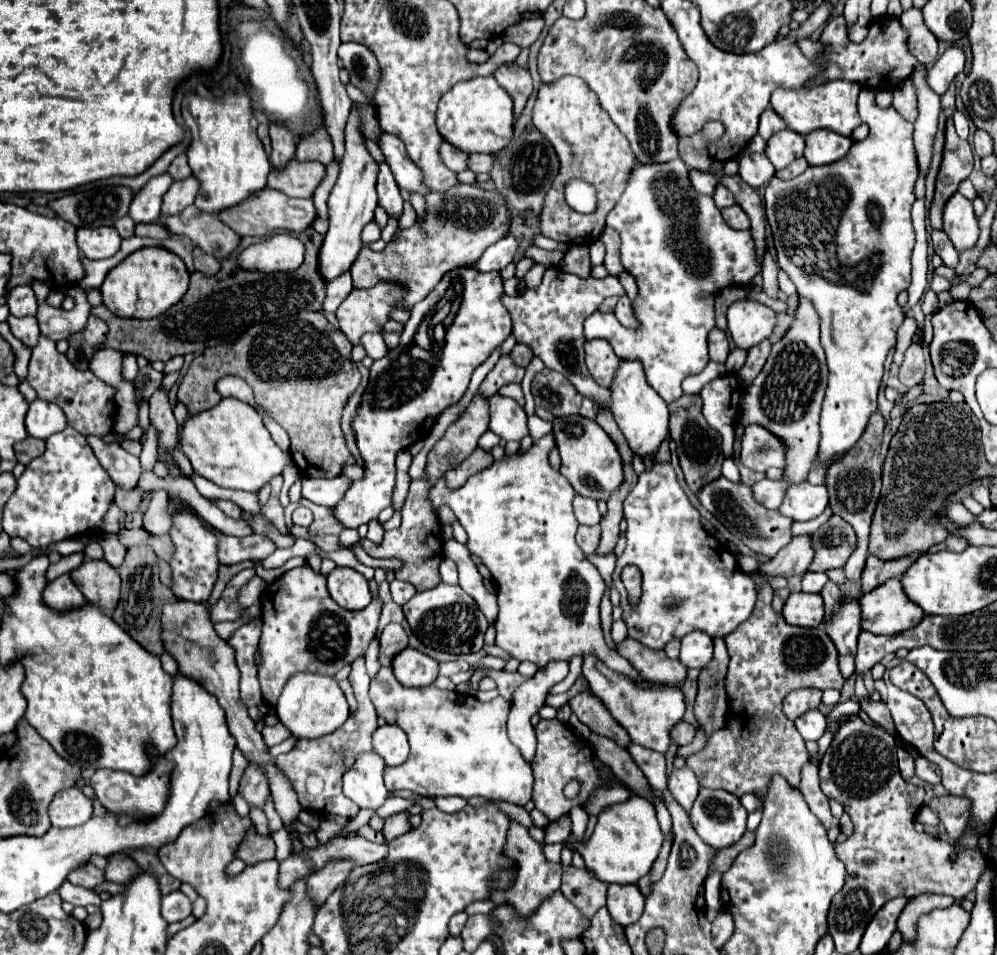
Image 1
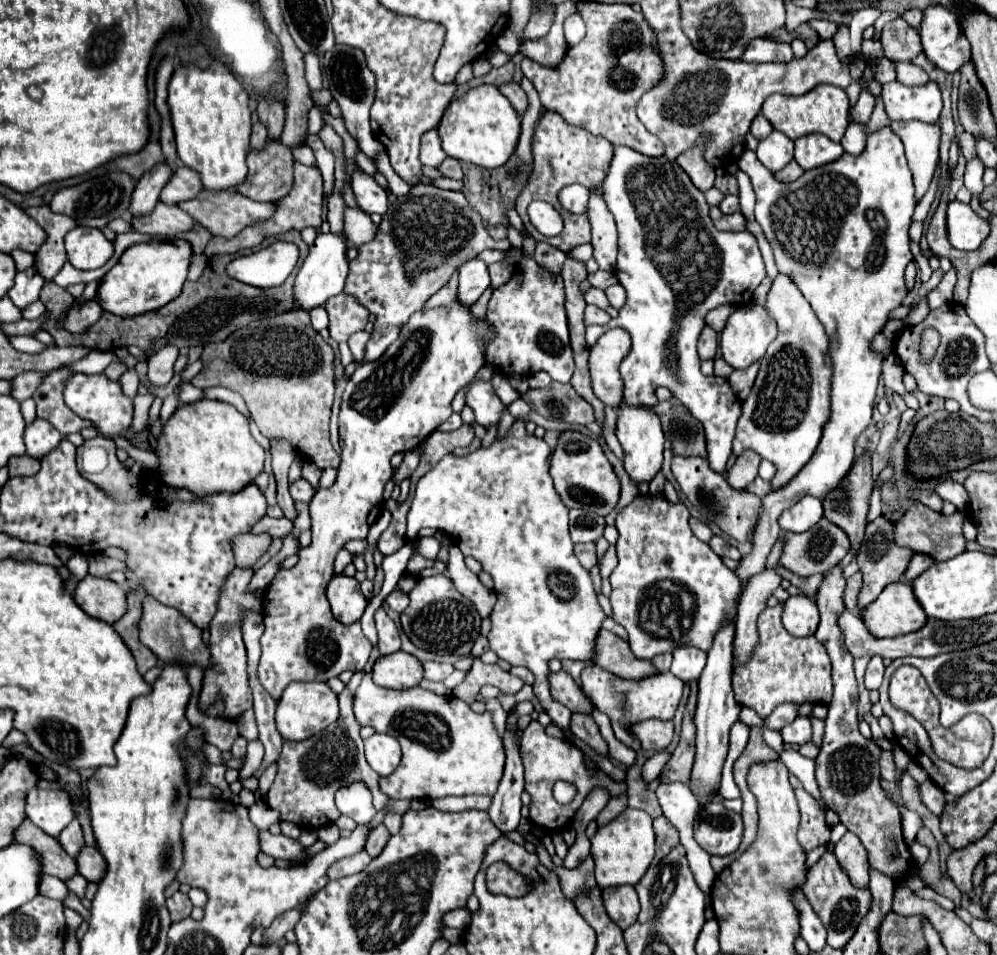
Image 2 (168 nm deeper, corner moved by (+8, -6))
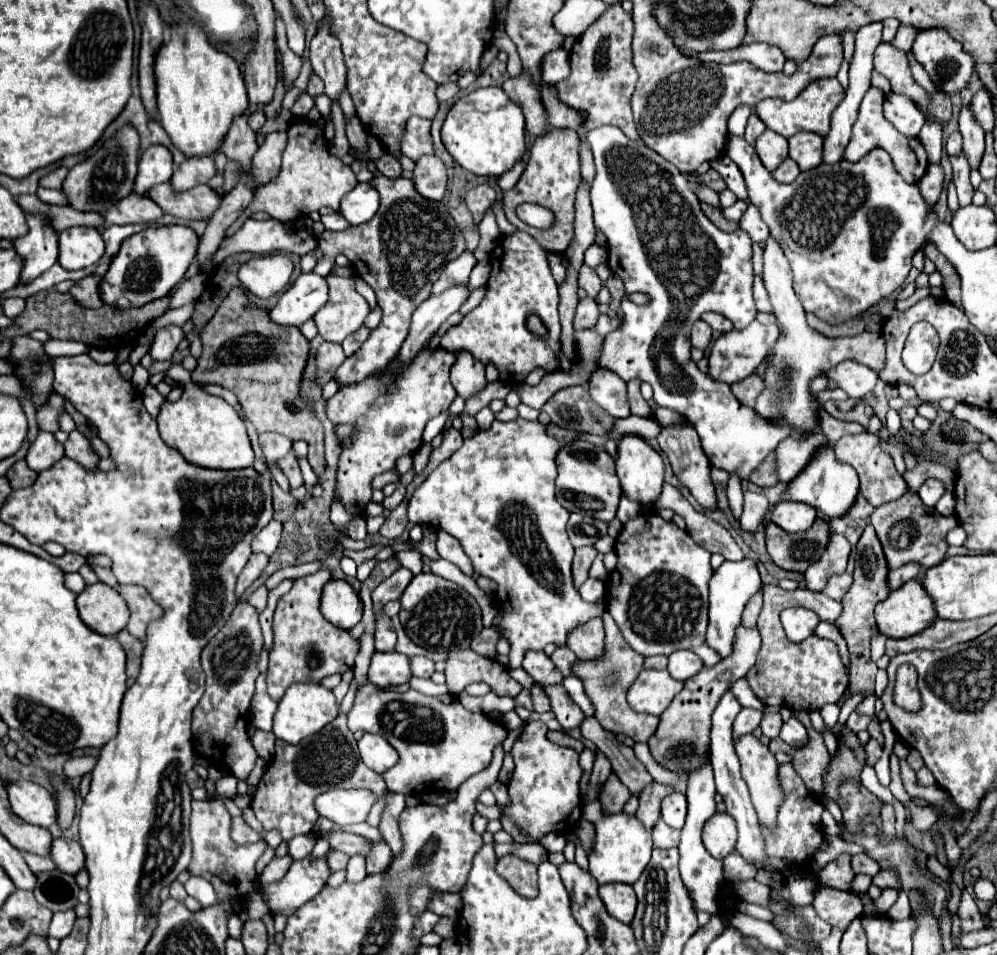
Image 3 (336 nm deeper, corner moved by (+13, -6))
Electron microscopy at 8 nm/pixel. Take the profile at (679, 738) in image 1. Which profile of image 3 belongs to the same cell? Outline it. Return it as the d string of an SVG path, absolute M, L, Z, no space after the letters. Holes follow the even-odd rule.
M605 611L603 613L603 623L605 623L605 647L603 647L603 657L599 661L575 661L571 665L571 671L575 677L583 681L587 697L591 697L591 703L595 705L595 719L601 723L603 729L611 733L623 733L631 737L635 743L647 743L647 739L655 733L659 725L659 717L649 715L649 713L635 713L629 703L627 703L627 691L633 685L635 677L639 677L639 671L643 669L645 657L635 653L627 641L623 639L619 627L611 619L611 615Z

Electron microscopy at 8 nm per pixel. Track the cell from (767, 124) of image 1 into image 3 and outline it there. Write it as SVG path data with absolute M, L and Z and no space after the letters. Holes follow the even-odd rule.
M753 111L751 113L751 117L749 117L749 121L747 121L747 129L745 129L745 139L753 145L755 141L757 141L757 137L765 131L767 127L765 127L765 123L757 117L757 113Z

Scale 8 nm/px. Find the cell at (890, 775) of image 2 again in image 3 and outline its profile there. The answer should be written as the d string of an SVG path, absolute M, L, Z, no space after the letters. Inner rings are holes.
M869 739L865 745L863 745L863 749L865 749L865 755L867 755L867 763L869 765L875 765L875 761L881 757L881 745L877 743L877 739Z

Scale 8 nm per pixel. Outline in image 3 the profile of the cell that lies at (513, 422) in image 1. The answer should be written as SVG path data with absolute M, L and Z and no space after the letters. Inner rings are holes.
M457 349L453 355L455 355L455 363L451 367L451 383L457 395L469 399L487 385L485 365L481 361L475 361L475 357L467 353L467 349Z

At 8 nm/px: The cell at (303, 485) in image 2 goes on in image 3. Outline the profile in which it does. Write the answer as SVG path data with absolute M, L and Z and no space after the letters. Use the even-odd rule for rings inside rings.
M289 451L285 457L277 459L277 465L283 469L283 473L287 475L291 487L299 487L303 485L303 477L301 477L301 469L299 469L299 463L297 463L297 455L295 451Z

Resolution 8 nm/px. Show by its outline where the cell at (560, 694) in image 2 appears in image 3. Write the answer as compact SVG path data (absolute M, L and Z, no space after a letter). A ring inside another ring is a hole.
M531 651L523 659L523 669L535 679L537 685L555 685L561 683L563 675L551 663L551 659L543 651Z

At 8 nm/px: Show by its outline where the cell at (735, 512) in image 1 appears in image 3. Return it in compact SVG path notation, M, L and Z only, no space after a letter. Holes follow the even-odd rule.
M651 401L651 407L653 407L653 417L655 417L655 421L657 421L659 429L661 429L661 433L657 435L657 443L659 443L661 451L669 457L677 479L691 491L691 495L703 507L715 509L717 507L717 497L715 497L711 477L709 477L709 459L701 449L701 441L699 441L699 435L695 433L695 427L681 413L675 413L671 409L663 409L661 405L657 405L653 401Z

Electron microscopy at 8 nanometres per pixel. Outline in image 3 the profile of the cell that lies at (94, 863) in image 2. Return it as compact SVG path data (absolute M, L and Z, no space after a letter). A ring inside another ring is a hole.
M59 837L51 843L51 859L59 871L75 875L85 865L85 853L81 845L73 839Z

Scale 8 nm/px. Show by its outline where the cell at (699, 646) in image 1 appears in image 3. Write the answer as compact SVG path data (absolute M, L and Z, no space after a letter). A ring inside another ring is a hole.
M675 651L669 655L669 673L677 681L687 681L703 669L703 661L693 651Z

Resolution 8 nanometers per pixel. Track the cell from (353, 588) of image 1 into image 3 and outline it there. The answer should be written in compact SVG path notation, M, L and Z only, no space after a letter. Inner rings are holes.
M333 579L323 589L321 613L335 627L349 631L351 627L355 627L361 621L363 603L347 581Z

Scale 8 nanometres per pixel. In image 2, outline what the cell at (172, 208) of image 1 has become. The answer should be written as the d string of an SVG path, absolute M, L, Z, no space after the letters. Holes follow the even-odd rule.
M180 165L178 171L170 177L166 187L162 189L160 201L164 201L166 205L178 205L182 201L190 201L200 191L202 191L202 183L200 183L198 173Z

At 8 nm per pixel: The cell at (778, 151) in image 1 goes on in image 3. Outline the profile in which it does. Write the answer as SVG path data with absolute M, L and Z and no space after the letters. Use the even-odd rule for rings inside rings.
M765 131L757 143L755 143L757 155L761 159L761 163L765 165L765 169L773 171L785 157L787 157L787 139L781 137L775 131Z

